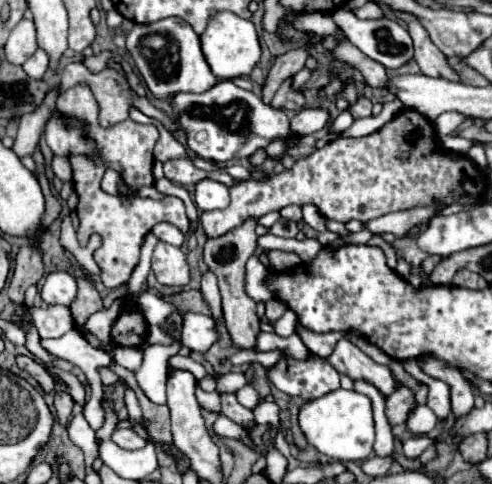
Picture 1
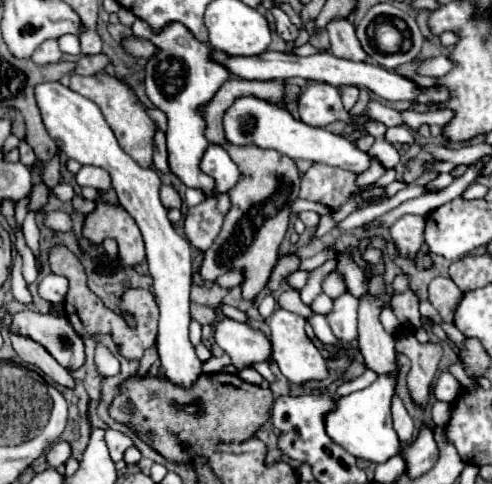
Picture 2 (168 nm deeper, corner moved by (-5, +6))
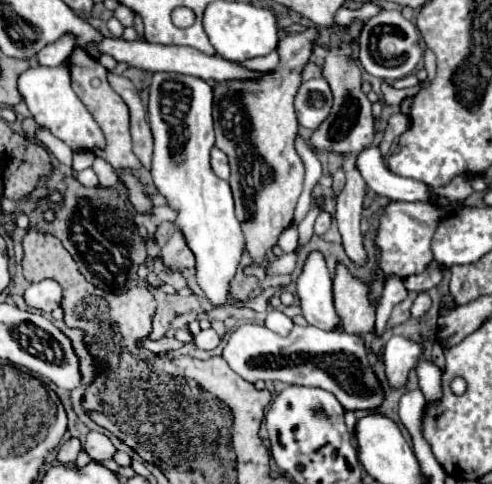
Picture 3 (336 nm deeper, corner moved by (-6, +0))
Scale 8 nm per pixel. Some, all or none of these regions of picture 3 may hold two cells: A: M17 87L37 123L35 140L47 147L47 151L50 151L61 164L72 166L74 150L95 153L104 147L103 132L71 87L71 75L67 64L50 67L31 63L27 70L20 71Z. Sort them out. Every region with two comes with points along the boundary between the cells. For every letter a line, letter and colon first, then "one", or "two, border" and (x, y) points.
A: two, border (38, 127), (43, 126), (73, 150)

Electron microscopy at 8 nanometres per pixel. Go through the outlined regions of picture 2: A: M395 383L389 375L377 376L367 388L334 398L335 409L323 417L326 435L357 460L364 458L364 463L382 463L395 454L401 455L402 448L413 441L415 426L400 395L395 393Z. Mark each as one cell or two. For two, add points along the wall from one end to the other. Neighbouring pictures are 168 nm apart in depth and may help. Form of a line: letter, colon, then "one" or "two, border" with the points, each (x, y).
A: two, border (394, 392), (390, 396), (390, 419), (397, 440), (402, 447)

